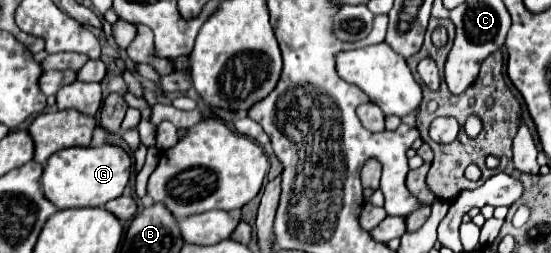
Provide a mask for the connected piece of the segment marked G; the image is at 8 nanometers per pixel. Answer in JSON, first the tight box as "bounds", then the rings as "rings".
{"bounds":[41,144,131,208],"rings":[[[111,144],[99,148],[65,148],[55,152],[41,174],[43,196],[57,208],[83,208],[83,206],[103,206],[105,202],[119,198],[131,176],[131,158],[129,154]]]}

